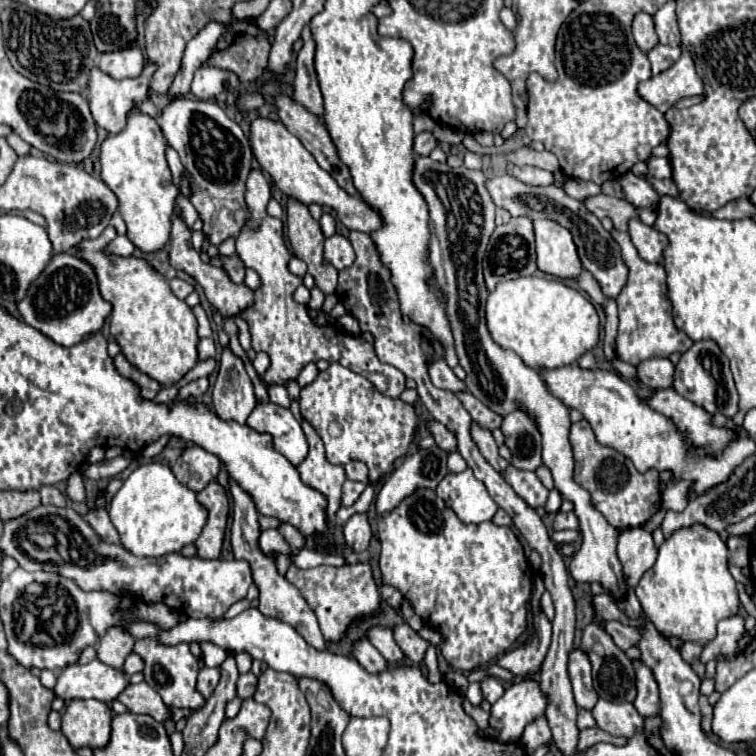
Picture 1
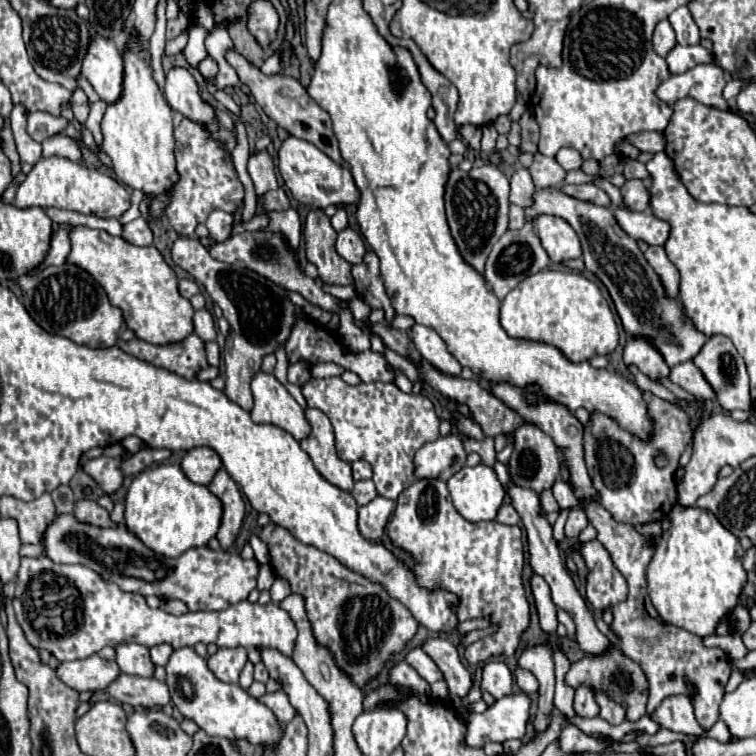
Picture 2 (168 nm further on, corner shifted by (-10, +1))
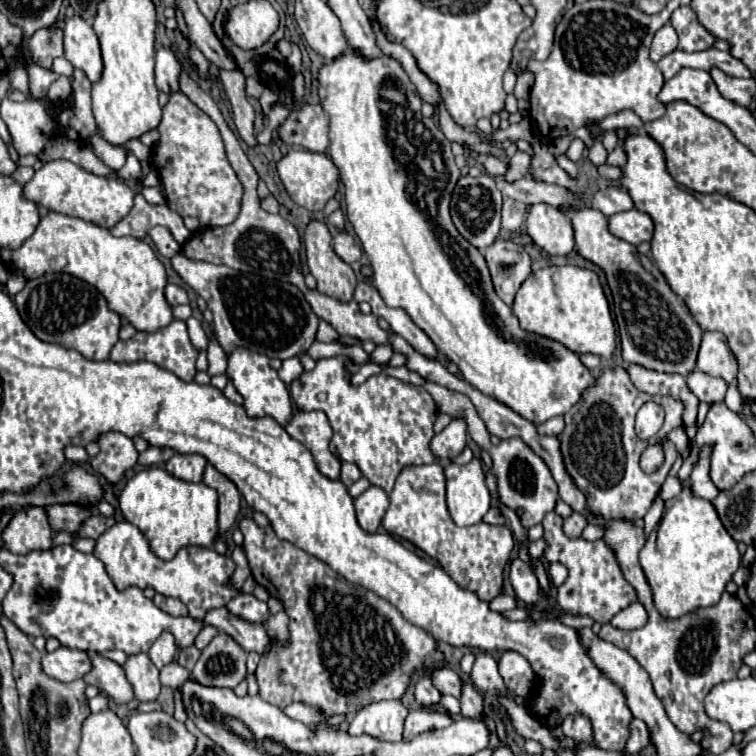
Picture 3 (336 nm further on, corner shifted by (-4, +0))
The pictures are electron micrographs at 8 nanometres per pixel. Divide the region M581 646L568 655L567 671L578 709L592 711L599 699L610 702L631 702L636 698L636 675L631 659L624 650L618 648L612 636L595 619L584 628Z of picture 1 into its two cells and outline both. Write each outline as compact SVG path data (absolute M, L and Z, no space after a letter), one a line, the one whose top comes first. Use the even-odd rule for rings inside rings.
M595 619L584 628L581 637L581 647L590 658L592 663L592 679L594 690L598 693L599 699L610 700L610 702L631 702L636 698L636 675L633 670L631 659L624 650L618 648L612 640L612 636L604 630L601 623Z
M583 647L574 648L568 655L568 675L578 709L592 711L599 697L594 690L592 663Z

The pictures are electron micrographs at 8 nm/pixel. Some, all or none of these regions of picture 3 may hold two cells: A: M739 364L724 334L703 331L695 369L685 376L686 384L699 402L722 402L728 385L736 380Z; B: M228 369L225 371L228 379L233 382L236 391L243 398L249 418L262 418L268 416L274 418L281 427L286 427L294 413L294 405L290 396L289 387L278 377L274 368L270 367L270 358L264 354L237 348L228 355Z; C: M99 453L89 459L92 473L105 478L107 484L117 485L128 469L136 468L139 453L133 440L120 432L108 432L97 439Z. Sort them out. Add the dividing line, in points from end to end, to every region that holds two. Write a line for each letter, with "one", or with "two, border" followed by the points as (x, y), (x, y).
A: two, border (695, 369), (712, 376), (721, 377), (728, 384)
B: one
C: one

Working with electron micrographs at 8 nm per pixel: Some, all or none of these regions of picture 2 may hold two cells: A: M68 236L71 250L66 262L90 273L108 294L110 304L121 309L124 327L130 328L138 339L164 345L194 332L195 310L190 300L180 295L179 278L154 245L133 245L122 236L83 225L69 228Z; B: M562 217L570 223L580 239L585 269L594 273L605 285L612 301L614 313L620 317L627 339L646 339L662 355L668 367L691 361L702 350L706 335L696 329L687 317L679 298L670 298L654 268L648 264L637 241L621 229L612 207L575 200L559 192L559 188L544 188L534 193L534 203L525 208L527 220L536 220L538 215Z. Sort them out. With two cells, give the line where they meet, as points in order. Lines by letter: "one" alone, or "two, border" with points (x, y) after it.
A: one
B: one

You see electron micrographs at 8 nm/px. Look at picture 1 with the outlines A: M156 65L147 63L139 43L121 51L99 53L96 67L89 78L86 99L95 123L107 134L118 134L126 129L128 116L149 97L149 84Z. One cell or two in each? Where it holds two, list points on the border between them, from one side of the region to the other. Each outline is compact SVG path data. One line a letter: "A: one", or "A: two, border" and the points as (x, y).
A: two, border (146, 62), (137, 77), (126, 77), (124, 79), (110, 77), (96, 67)

